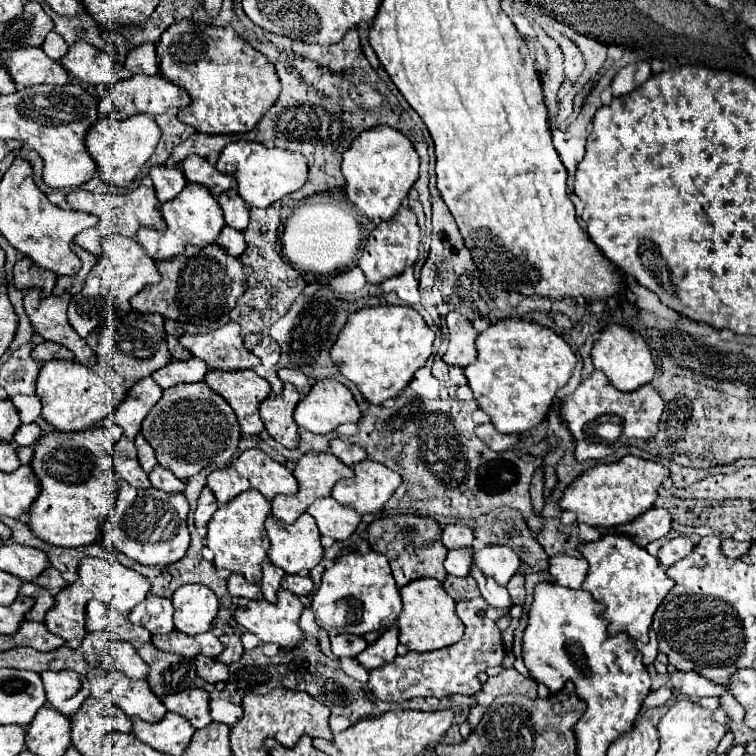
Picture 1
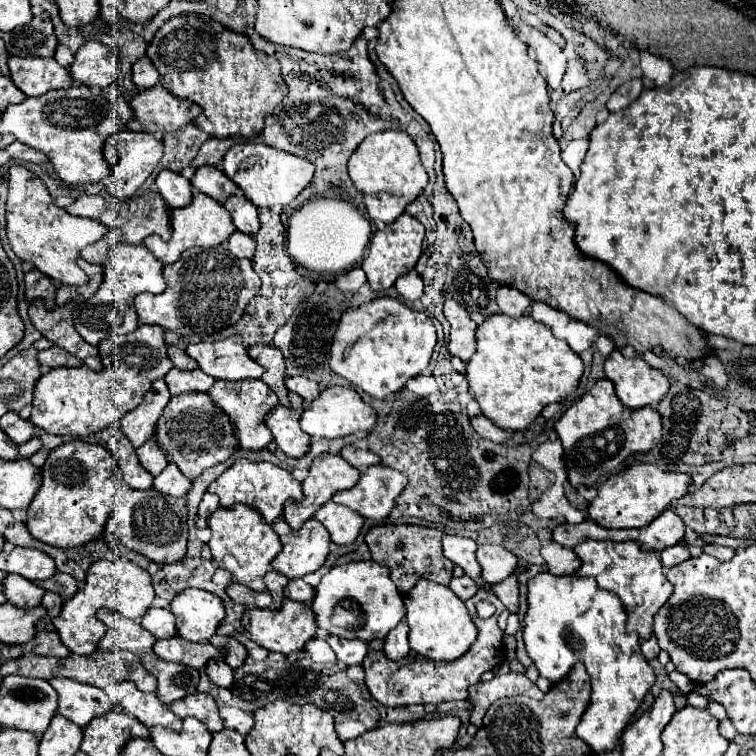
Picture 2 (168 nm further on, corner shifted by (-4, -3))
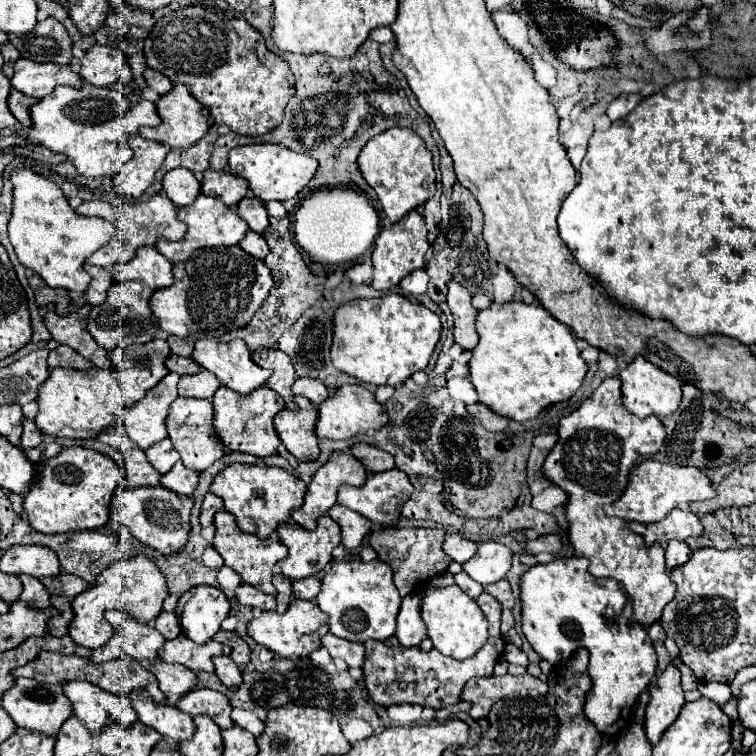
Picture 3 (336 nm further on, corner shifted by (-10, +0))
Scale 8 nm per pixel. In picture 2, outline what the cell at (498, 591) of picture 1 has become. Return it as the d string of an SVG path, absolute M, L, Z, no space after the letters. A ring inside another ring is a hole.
M444 535L442 539L442 551L444 551L444 557L448 557L454 565L462 567L466 575L474 577L474 581L478 581L480 589L484 591L490 591L490 585L482 581L482 577L478 577L480 569L478 569L478 561L474 557L476 553L476 543L468 537L460 537L460 535Z

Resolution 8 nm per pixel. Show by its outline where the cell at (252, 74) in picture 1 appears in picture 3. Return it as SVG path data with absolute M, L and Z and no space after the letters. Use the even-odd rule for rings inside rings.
M186 6L172 16L164 16L150 30L144 40L144 54L150 68L162 72L172 84L188 86L188 92L198 98L218 126L228 126L236 134L260 136L274 130L284 116L284 106L294 94L294 78L282 56L276 56L264 46L262 34L244 18L226 18L226 14L212 6Z

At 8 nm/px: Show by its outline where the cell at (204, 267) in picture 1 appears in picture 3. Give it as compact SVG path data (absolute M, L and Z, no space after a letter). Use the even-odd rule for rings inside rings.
M248 230L238 244L240 246L200 248L186 262L174 266L174 284L156 290L150 298L150 310L162 330L180 338L192 334L220 338L226 332L244 328L252 320L274 286L272 274L262 262L270 250L262 234L252 230Z

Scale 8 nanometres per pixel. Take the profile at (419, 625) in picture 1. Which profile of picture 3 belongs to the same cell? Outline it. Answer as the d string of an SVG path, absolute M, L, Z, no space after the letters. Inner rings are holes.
M456 584L444 588L428 586L424 598L420 600L420 612L428 630L428 638L432 640L434 648L444 656L450 656L454 660L466 660L476 654L488 640L488 622L480 606Z

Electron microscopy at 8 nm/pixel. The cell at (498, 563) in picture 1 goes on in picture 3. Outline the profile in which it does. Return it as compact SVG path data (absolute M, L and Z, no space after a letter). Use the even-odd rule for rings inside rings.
M482 542L478 544L476 556L472 556L464 570L480 584L492 584L506 578L506 572L512 566L514 552L498 542Z

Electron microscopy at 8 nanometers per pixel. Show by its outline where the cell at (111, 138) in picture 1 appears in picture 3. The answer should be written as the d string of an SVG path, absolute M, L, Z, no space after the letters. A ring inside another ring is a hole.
M134 134L128 144L134 150L134 156L126 162L124 170L112 178L116 192L124 200L140 198L144 194L168 154L168 148L162 142L152 142L138 134Z

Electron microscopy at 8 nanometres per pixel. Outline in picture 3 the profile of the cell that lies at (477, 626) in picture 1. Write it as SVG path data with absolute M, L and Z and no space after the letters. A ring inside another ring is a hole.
M482 592L476 598L478 606L482 608L488 624L490 624L490 638L488 642L468 660L452 660L448 656L442 656L438 650L430 652L420 652L418 648L404 650L402 646L386 646L384 642L364 642L366 648L366 660L364 660L364 682L368 688L370 698L380 704L380 706L392 706L392 704L420 704L420 706L430 706L434 710L452 706L460 702L462 688L470 678L476 676L492 676L494 664L504 652L504 638L500 632L500 612L502 604L492 598L490 594Z

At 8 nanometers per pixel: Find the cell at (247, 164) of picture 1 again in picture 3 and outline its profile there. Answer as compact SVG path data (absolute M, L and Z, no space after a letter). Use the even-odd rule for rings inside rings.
M248 144L230 150L230 172L248 182L250 190L262 202L292 200L316 174L318 162L300 152L292 152L278 144Z

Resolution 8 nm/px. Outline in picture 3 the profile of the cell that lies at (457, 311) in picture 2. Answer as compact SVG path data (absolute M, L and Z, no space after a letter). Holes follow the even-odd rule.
M448 282L448 306L454 316L454 342L464 350L472 350L478 342L478 334L474 328L478 310L472 306L468 290L456 282Z

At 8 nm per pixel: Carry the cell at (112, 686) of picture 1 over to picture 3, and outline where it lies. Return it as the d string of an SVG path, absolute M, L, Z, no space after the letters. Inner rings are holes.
M132 690L130 702L138 714L138 720L162 736L168 736L174 742L188 740L194 734L192 716L184 714L176 706L158 704L146 690Z

